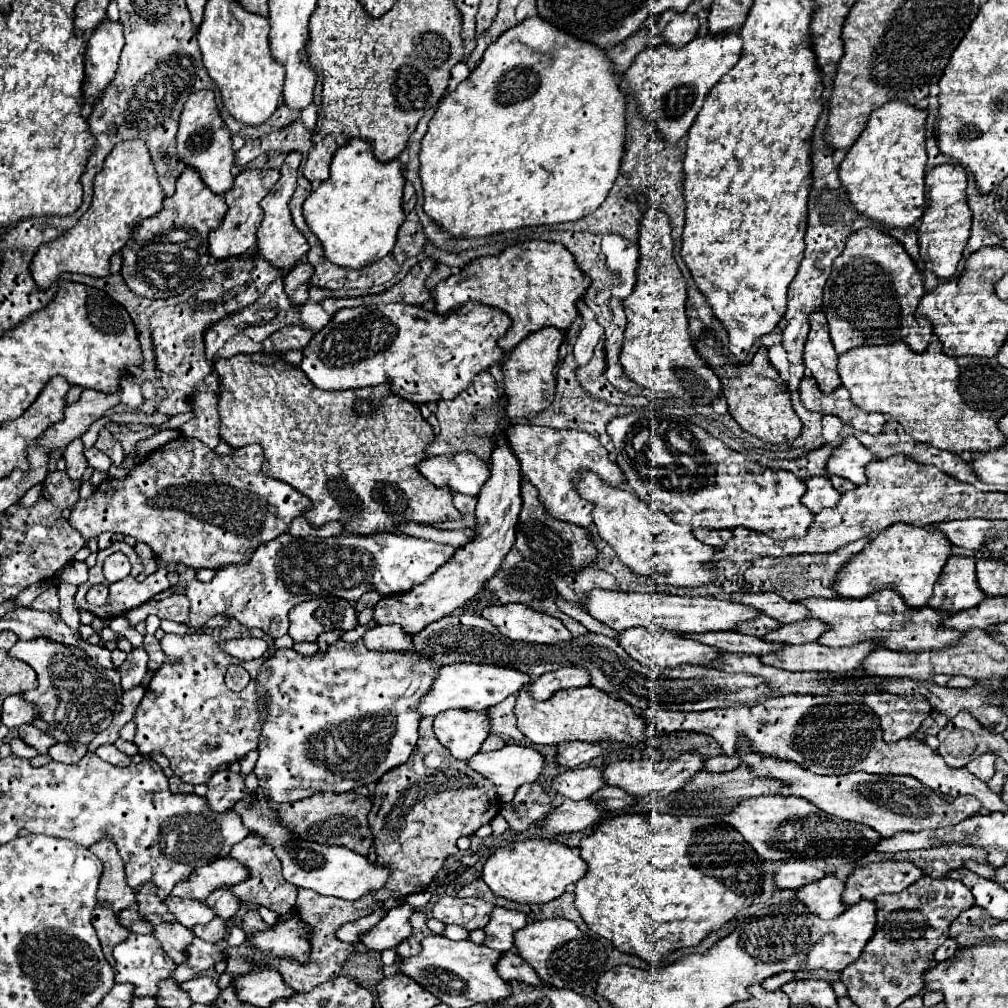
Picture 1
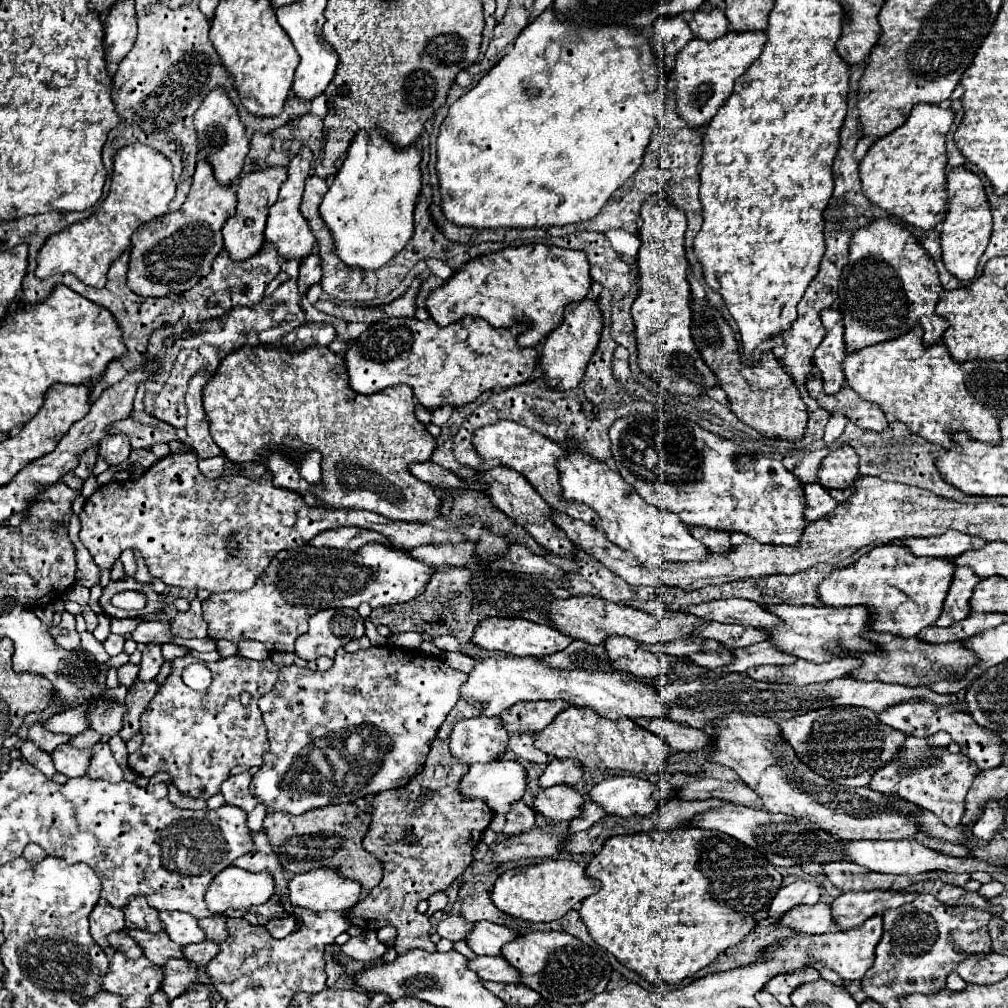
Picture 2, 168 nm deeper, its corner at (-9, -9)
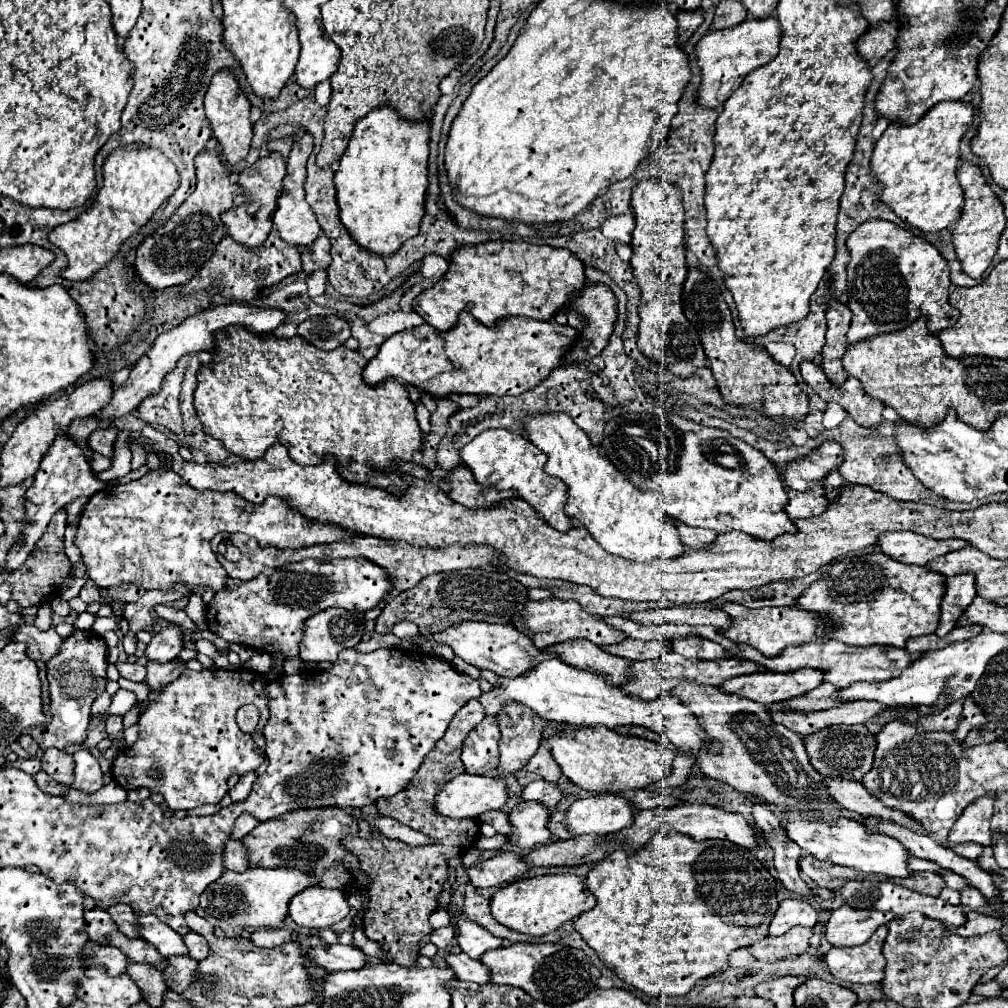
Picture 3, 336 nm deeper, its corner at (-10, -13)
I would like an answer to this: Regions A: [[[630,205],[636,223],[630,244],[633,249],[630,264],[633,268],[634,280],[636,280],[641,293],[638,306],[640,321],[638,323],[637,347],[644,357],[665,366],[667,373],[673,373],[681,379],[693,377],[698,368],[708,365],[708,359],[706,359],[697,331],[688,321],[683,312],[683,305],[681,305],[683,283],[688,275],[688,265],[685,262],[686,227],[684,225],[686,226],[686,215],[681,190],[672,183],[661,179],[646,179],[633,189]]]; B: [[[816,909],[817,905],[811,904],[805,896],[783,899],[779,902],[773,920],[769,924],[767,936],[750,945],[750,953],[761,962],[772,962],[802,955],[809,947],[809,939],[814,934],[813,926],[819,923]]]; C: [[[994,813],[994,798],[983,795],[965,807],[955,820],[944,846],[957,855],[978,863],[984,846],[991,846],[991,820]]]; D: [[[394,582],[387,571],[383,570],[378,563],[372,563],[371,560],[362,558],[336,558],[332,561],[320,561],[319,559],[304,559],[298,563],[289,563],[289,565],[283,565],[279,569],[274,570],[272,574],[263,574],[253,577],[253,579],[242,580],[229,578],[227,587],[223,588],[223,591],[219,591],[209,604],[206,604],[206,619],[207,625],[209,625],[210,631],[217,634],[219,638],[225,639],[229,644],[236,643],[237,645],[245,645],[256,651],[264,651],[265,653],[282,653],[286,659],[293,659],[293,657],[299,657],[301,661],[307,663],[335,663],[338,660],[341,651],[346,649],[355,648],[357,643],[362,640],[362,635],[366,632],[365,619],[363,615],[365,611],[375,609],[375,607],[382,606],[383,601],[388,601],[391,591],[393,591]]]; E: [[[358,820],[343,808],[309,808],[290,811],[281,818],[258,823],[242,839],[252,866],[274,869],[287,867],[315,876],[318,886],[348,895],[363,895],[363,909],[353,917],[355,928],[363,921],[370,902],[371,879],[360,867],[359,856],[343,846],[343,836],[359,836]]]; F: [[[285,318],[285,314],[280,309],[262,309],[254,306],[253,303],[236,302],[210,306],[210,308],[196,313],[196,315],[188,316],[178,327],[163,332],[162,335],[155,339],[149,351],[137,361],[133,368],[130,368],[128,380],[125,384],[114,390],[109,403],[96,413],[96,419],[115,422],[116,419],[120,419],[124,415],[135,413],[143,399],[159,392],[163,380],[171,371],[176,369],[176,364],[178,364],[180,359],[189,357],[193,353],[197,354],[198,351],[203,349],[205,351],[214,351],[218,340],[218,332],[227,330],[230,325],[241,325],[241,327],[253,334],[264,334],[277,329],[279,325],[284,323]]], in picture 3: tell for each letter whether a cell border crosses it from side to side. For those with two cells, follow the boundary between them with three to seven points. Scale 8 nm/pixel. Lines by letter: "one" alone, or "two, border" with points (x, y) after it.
A: one
B: two, border (812, 927), (793, 925), (782, 934), (768, 934)
C: two, border (948, 841), (952, 843), (971, 841), (978, 842), (983, 846)
D: two, border (362, 612), (329, 607), (313, 614), (303, 627), (298, 656)
E: one
F: one

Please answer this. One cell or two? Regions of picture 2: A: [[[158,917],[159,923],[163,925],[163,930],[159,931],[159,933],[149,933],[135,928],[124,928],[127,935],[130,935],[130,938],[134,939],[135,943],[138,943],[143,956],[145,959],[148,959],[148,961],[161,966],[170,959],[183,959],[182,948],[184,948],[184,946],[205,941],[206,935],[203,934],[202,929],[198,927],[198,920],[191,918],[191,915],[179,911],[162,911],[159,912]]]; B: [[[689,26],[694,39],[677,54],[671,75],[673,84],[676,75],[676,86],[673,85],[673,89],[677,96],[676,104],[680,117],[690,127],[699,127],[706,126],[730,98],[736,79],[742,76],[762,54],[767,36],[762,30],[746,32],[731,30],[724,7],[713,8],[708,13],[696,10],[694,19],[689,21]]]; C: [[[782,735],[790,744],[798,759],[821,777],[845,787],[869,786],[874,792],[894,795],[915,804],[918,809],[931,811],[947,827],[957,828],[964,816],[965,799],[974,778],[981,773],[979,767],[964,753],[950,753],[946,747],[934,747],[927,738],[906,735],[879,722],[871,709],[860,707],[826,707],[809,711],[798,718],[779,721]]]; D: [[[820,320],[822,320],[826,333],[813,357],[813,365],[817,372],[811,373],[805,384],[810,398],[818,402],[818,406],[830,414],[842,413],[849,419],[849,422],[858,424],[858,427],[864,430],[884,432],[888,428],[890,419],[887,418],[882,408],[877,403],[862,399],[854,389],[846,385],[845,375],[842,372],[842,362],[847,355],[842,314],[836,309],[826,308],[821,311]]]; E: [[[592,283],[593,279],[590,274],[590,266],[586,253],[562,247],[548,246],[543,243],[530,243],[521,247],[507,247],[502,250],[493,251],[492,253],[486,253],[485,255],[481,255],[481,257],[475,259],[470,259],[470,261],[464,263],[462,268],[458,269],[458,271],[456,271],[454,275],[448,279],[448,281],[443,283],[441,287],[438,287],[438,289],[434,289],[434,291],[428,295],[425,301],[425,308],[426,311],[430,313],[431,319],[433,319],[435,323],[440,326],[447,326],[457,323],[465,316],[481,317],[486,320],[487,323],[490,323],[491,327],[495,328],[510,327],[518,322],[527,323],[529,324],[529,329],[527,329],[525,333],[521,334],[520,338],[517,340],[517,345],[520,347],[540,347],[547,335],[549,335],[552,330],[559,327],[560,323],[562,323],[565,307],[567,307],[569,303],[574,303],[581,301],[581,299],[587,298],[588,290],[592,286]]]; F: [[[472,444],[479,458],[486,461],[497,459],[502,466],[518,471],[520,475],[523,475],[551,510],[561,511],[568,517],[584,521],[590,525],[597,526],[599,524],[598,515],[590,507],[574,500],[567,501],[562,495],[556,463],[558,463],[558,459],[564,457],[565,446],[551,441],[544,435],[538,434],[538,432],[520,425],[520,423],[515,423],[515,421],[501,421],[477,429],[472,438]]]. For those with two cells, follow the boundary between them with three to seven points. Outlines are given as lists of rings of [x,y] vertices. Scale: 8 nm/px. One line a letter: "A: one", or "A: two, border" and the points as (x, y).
A: two, border (163, 929), (171, 940), (183, 947)
B: two, border (731, 30), (714, 40), (694, 38)
C: two, border (907, 736), (900, 743), (893, 757), (888, 759), (870, 777), (869, 785)
D: two, border (816, 372), (821, 376), (822, 388), (830, 394), (845, 385)
E: one
F: one

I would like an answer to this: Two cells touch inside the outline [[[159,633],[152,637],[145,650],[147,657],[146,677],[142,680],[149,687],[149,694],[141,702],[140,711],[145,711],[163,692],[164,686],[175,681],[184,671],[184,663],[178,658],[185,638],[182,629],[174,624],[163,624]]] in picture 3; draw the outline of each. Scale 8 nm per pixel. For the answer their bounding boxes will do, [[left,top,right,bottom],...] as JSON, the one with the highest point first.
[[145,624,185,663],[140,658,184,711]]

